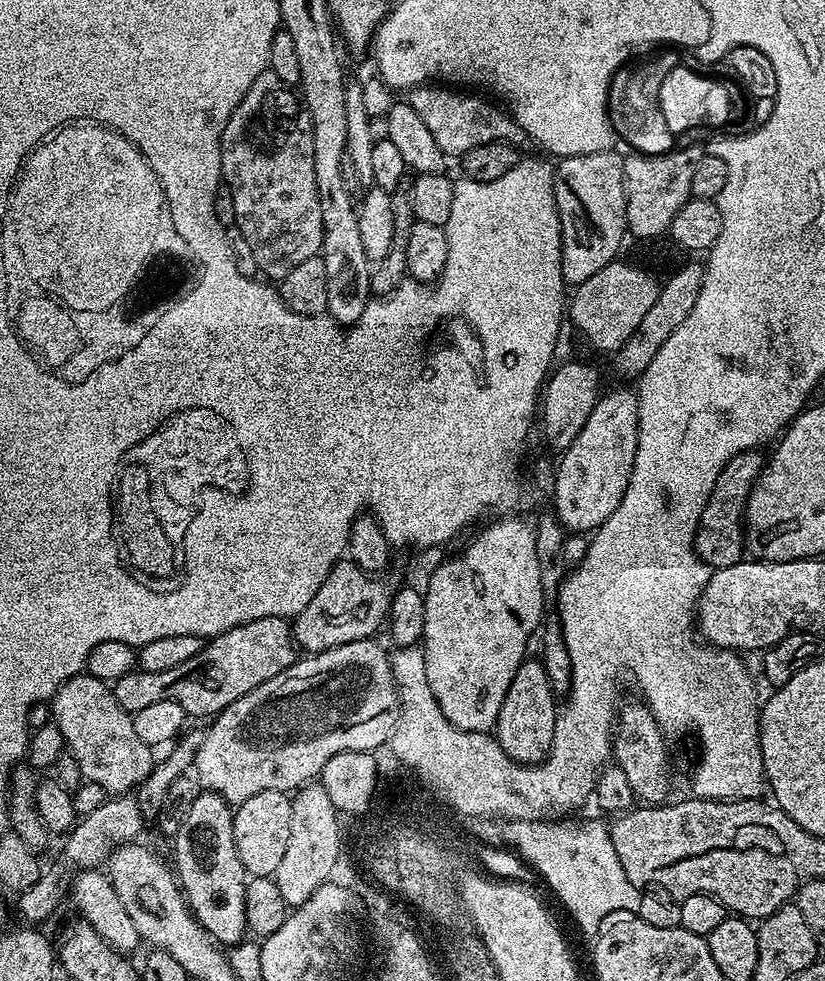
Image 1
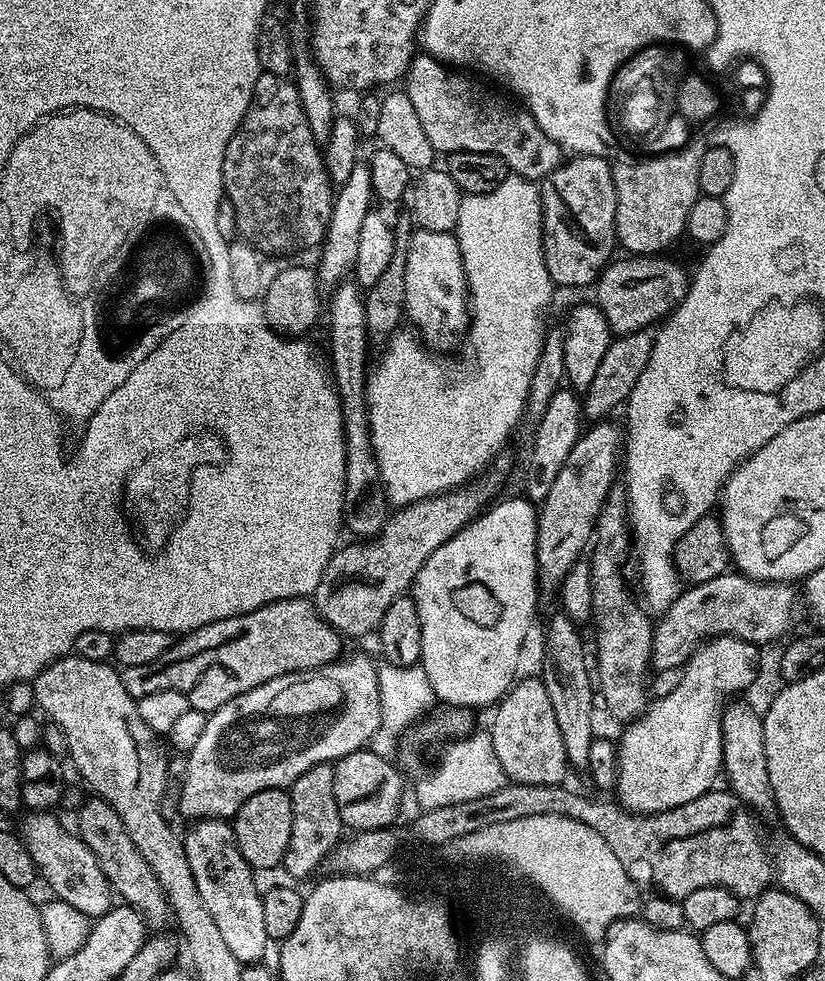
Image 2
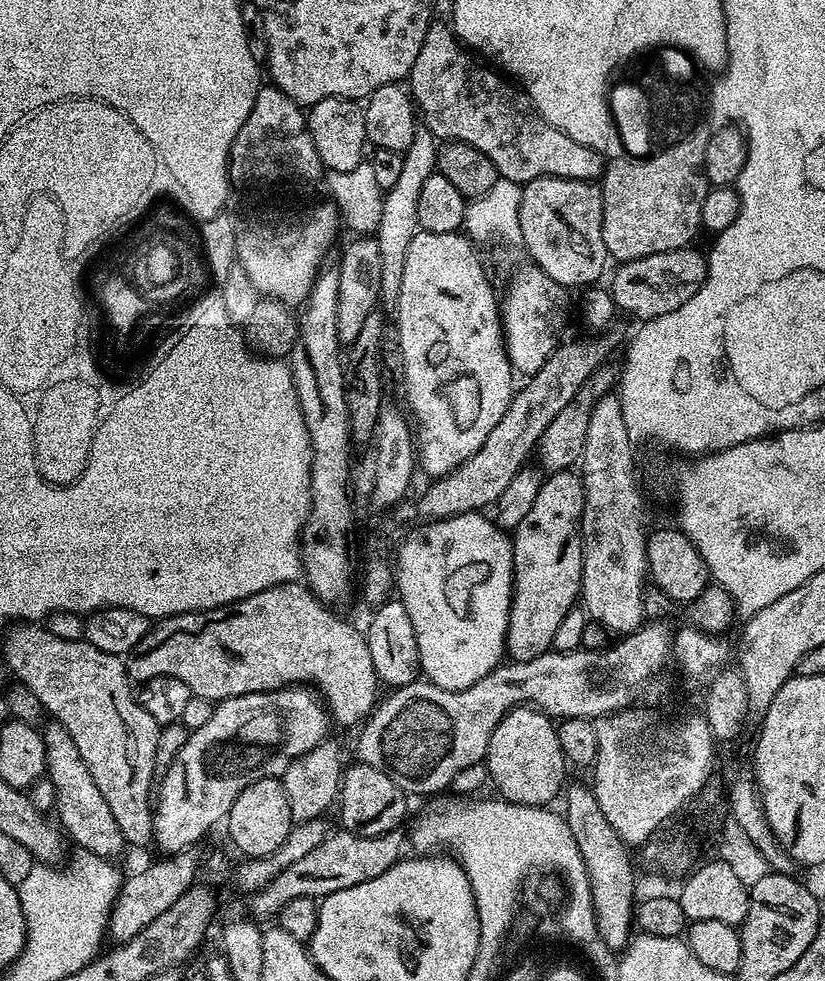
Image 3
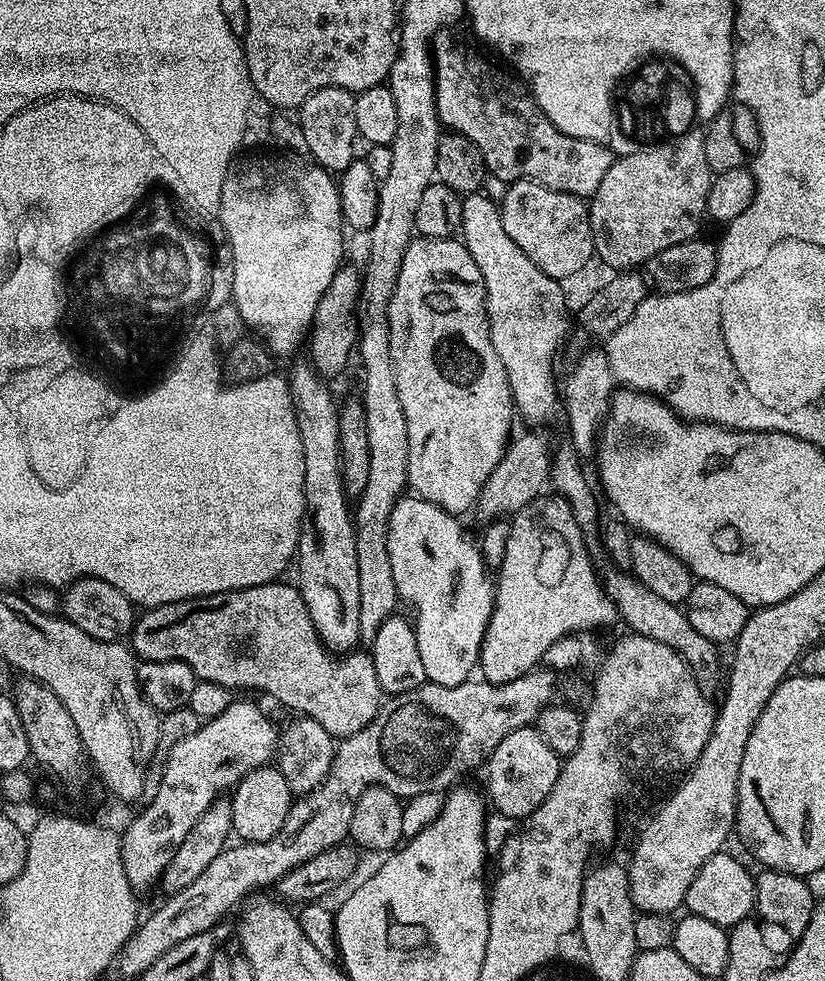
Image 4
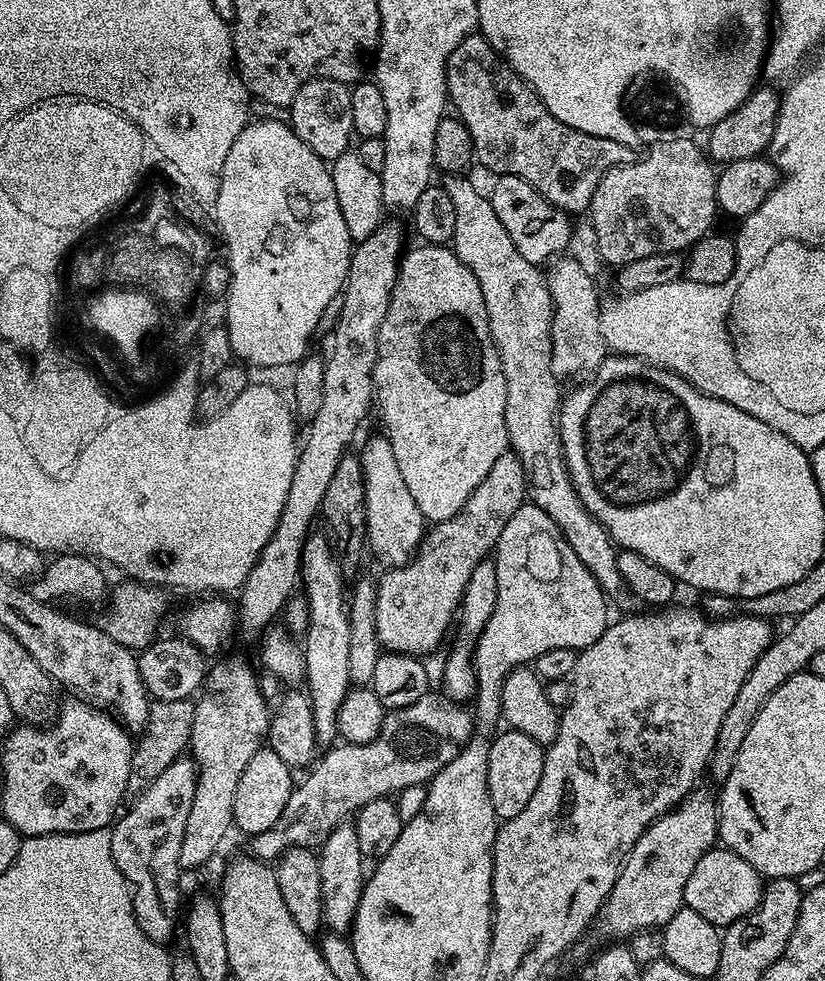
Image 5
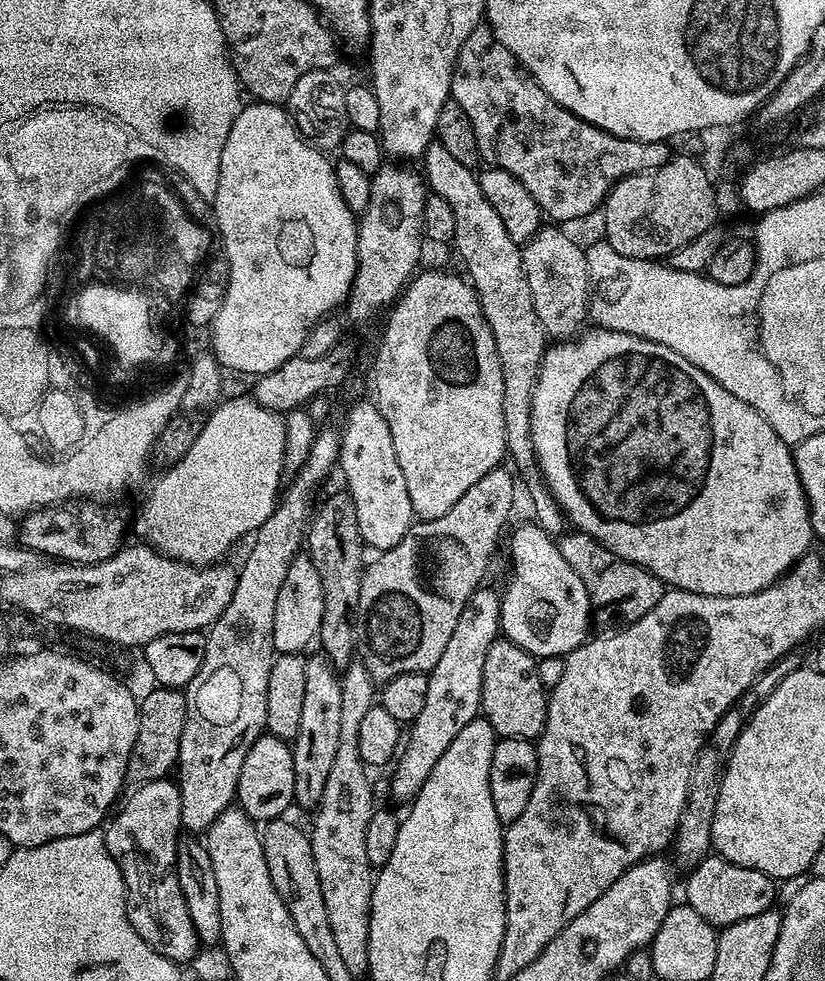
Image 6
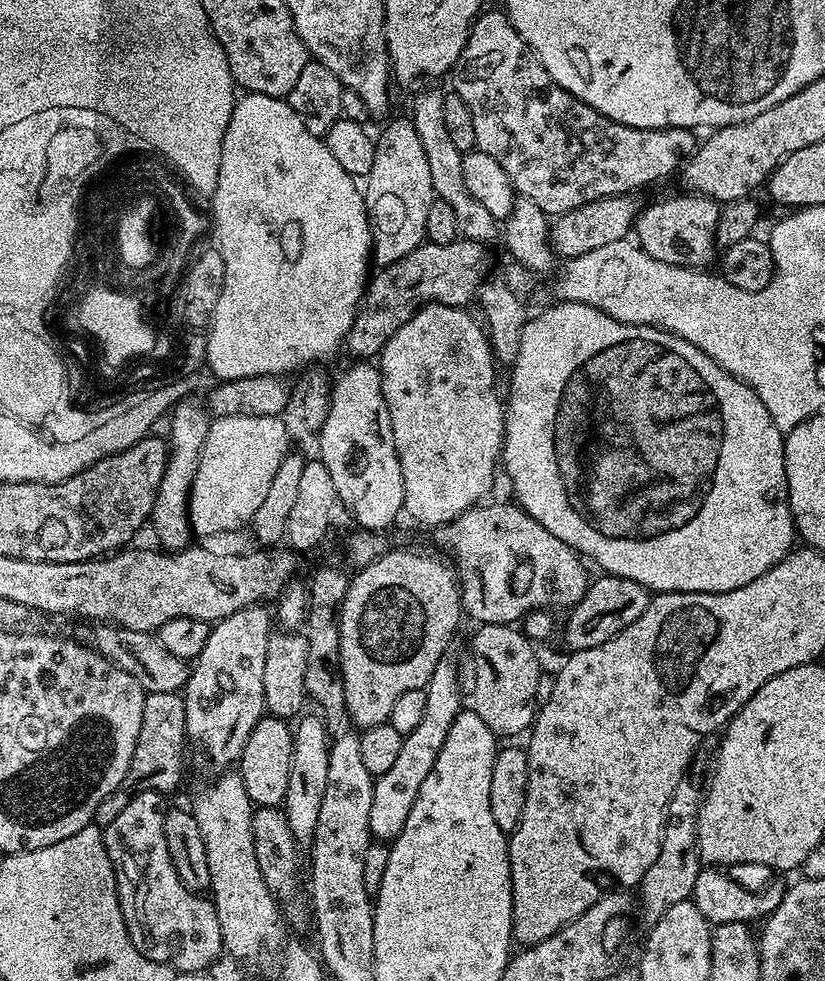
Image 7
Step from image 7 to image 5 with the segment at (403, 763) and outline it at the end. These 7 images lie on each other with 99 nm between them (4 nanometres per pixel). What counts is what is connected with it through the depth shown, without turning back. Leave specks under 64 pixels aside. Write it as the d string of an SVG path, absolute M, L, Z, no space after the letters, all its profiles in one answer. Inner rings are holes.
M489 558L478 562L478 566L474 566L474 574L470 574L470 582L466 582L464 596L460 599L458 627L455 629L455 632L457 631L456 645L449 650L448 657L444 660L444 688L442 688L442 692L450 700L468 702L475 697L478 691L478 685L476 685L478 673L474 663L474 649L490 614L494 614L494 606L497 602L498 570L495 559Z

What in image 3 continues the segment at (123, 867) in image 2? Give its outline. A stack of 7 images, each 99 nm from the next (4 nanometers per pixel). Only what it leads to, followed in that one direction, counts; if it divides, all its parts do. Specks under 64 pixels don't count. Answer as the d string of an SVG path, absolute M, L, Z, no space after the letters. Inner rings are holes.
M57 722L49 723L43 729L42 735L48 762L46 776L52 780L56 791L54 816L59 827L63 829L71 843L73 840L78 844L76 846L79 849L92 852L96 856L116 858L116 855L126 848L125 838L118 830L118 822L114 822L110 806L106 806L106 798L102 798L102 790L98 790L90 770L86 770L86 762L82 762L82 754L78 754L74 738L70 738L64 725Z

